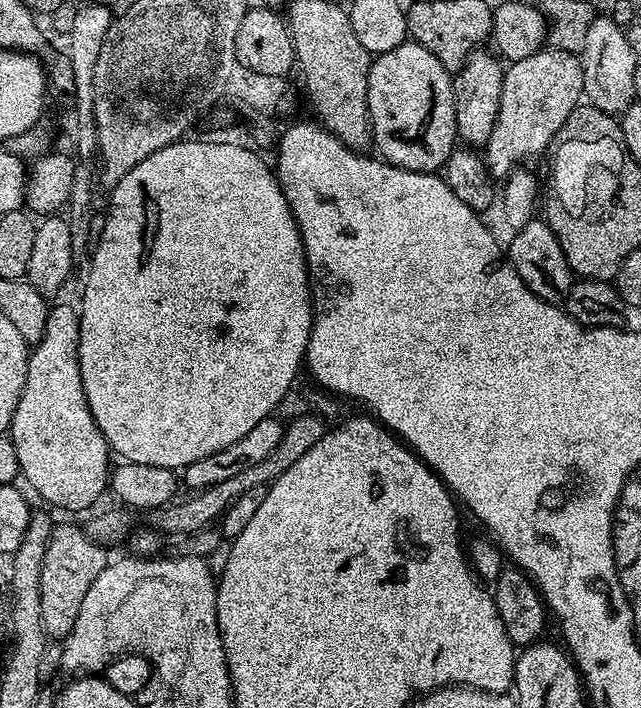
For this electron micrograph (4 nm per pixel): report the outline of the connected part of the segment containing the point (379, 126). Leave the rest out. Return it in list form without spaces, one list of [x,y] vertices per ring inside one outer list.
[[[405,42],[394,46],[394,50],[386,50],[382,55],[375,57],[368,65],[368,113],[372,119],[372,139],[374,148],[377,153],[387,163],[393,164],[396,168],[405,168],[411,172],[430,172],[439,173],[443,169],[444,164],[450,158],[452,149],[457,147],[458,137],[456,135],[456,111],[454,110],[454,90],[452,89],[453,73],[449,72],[446,66],[442,66],[442,62],[438,62],[438,58],[434,58],[434,54],[430,54],[430,50],[426,50],[426,46],[415,42]]]

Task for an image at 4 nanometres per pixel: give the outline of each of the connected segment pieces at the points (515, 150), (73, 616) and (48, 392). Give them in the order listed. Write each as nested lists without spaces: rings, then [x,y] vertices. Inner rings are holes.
[[[548,46],[530,54],[530,58],[511,61],[504,69],[502,102],[498,106],[494,130],[486,145],[486,167],[493,177],[504,178],[517,166],[523,165],[525,163],[523,160],[527,156],[536,156],[544,151],[547,153],[556,139],[558,130],[562,130],[566,118],[570,118],[570,114],[581,103],[583,96],[584,65],[579,55],[572,55],[560,48]]]
[[[57,523],[52,530],[52,537],[46,546],[46,556],[42,558],[42,626],[49,638],[63,638],[74,630],[74,622],[78,622],[78,610],[82,610],[82,598],[86,598],[86,590],[102,574],[102,570],[110,563],[105,545],[96,543],[86,535],[85,529],[76,524]]]
[[[55,305],[48,313],[46,334],[28,357],[26,382],[10,435],[14,450],[18,450],[22,480],[46,503],[80,512],[109,487],[110,449],[86,402],[80,373],[80,314],[73,305]]]

